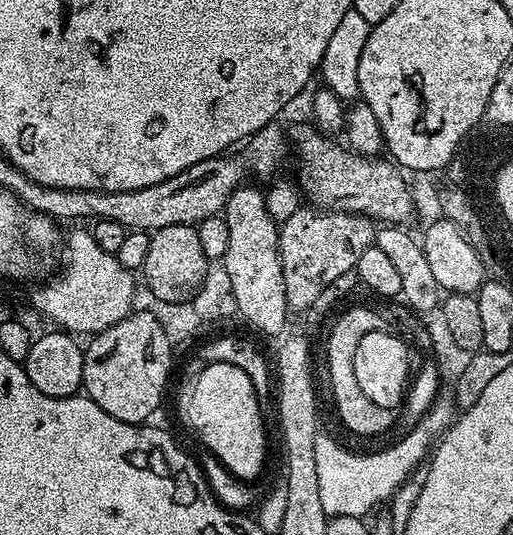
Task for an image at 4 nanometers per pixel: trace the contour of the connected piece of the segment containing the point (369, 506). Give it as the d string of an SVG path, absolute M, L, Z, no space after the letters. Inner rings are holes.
M442 401L435 402L433 407L429 411L427 411L425 415L421 416L421 418L419 418L417 422L415 422L418 424L416 424L415 427L412 428L411 431L408 432L407 435L404 436L403 439L400 440L399 443L395 445L395 447L390 447L387 449L387 451L378 451L375 453L375 455L367 455L367 453L361 453L358 456L355 454L343 454L343 450L341 449L341 445L337 438L332 437L332 439L329 439L328 436L324 435L324 433L319 434L317 438L314 440L314 453L316 455L317 484L319 485L320 502L323 508L326 510L327 516L333 517L336 515L356 515L362 517L365 516L364 514L365 511L370 511L373 509L374 506L377 505L377 503L384 502L385 499L388 498L389 495L392 494L393 491L396 490L397 487L401 485L402 481L406 477L406 474L408 474L409 471L412 470L413 467L416 466L417 463L421 461L422 458L423 458L422 462L427 458L428 452L431 450L432 447L432 439L430 443L430 435L435 434L434 436L437 436L439 433L445 432L446 428L450 426L451 422L452 422L452 414L450 415L449 405L446 403L442 403Z

